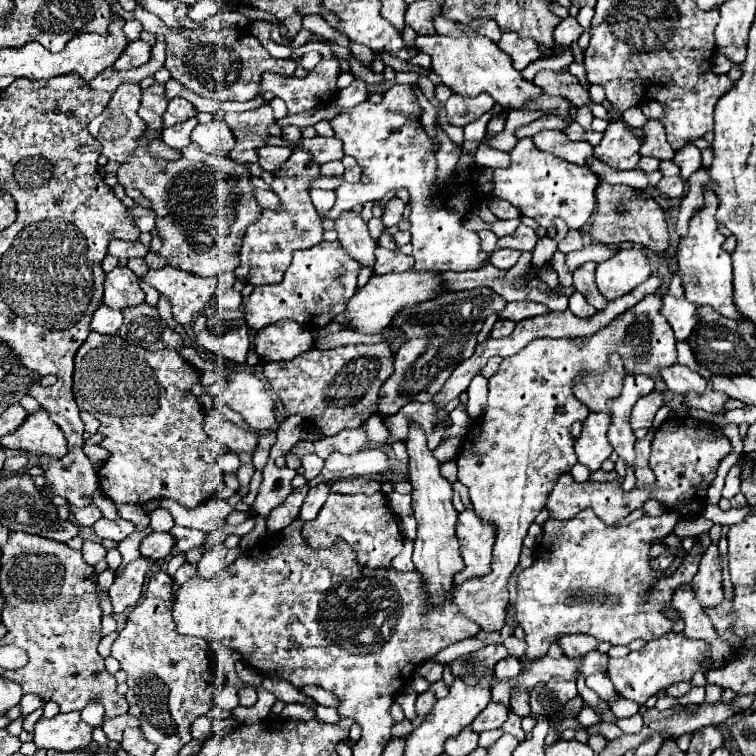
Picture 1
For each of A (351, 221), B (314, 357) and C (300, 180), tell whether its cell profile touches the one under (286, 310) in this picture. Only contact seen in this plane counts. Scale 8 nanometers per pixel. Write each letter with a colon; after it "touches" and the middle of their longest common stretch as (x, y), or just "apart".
A: touches (348, 254)
B: apart
C: touches (289, 264)

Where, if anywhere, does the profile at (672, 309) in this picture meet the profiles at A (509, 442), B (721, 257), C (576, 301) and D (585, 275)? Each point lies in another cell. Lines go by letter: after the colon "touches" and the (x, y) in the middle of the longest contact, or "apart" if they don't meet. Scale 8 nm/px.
A: touches (666, 320)
B: touches (684, 291)
C: apart
D: apart

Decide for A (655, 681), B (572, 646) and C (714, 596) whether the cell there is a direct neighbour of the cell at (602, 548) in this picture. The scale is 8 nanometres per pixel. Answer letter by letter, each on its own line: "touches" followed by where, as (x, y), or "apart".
A: touches (659, 636)
B: touches (580, 633)
C: touches (698, 568)

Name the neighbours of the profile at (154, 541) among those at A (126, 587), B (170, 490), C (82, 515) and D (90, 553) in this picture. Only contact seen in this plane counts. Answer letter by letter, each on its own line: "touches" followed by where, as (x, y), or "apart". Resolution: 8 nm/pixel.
A: touches (147, 558)
B: apart
C: apart
D: apart

